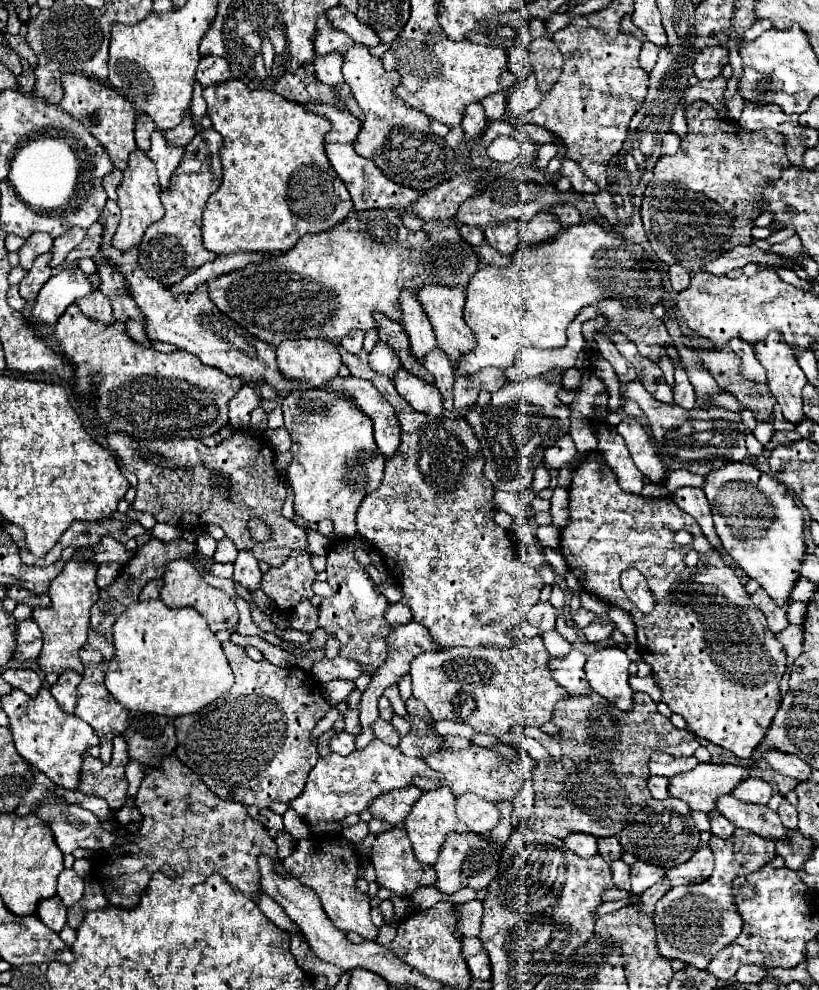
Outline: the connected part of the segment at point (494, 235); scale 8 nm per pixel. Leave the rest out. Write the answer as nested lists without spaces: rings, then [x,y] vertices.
[[[505,220],[501,224],[489,224],[485,230],[485,240],[499,250],[501,254],[513,254],[521,246],[521,222],[519,220]]]

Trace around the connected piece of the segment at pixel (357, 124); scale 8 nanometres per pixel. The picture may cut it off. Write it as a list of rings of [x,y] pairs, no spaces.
[[[305,104],[303,108],[331,120],[333,132],[329,132],[325,136],[327,142],[345,142],[345,144],[355,142],[357,132],[361,130],[361,120],[357,116],[353,116],[351,112],[341,112],[331,104]]]

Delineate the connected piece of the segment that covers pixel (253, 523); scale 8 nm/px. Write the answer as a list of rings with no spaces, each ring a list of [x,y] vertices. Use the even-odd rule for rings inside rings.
[[[251,518],[247,526],[249,526],[249,532],[251,532],[251,538],[253,538],[253,540],[257,540],[257,542],[265,542],[265,540],[271,540],[271,532],[269,532],[269,526],[267,526],[263,520]]]

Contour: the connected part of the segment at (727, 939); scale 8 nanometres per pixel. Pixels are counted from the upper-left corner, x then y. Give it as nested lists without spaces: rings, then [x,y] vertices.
[[[735,828],[729,838],[711,836],[709,848],[715,854],[715,870],[709,880],[695,886],[677,886],[667,892],[655,906],[655,944],[667,960],[681,960],[687,966],[705,970],[711,958],[729,946],[743,930],[741,914],[733,896],[733,878],[757,872],[777,856],[775,844],[743,828]]]

